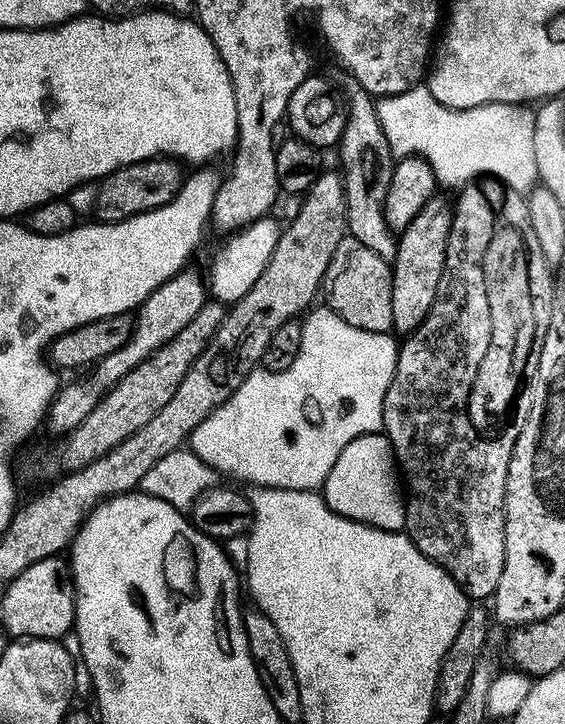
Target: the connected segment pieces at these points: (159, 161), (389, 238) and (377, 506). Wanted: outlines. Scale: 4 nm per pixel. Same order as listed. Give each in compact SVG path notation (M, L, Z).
M152 157L140 163L120 167L105 176L99 183L94 209L95 217L101 223L116 223L128 220L139 213L146 213L168 205L177 196L178 190L186 179L182 168L183 165L173 157Z
M351 78L345 80L342 91L348 101L348 121L342 130L342 138L338 145L340 151L338 168L342 173L344 197L348 206L347 235L358 238L362 246L374 250L378 258L390 262L396 257L398 236L386 222L384 203L390 190L394 157L390 150L390 142L386 142L382 122L376 113L377 101L358 81Z
M383 431L366 433L346 445L324 480L322 495L330 510L359 524L381 528L384 532L398 532L404 528L406 496L402 491L402 476L398 471L396 450Z

